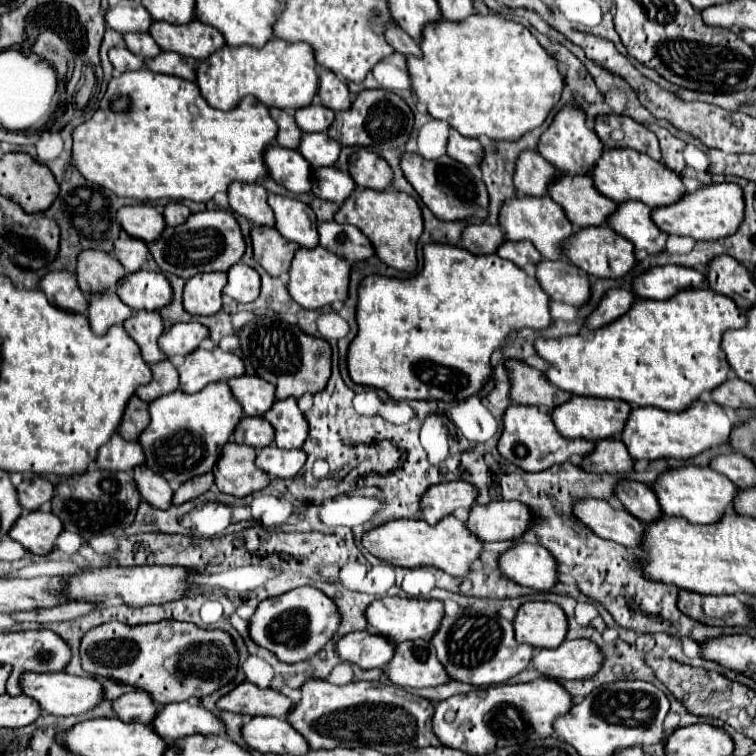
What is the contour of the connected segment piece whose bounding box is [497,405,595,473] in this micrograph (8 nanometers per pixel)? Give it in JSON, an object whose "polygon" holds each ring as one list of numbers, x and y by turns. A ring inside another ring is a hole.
{"polygon":[[511,405,505,411,505,427,503,433,499,437,499,453,513,465,517,465,523,471,545,471,553,465,561,465,565,461,579,461,587,455,593,453,595,445,591,441,585,439,577,439,577,441,569,441,565,437,561,437,561,433,557,431,549,411,545,409,537,409,537,407,523,407,523,405]]}

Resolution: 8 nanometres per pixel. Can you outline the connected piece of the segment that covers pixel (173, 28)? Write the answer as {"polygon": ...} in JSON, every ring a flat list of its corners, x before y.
{"polygon":[[193,19,189,25,169,25,165,21,155,21,149,33,163,51,175,51,197,61,207,59,225,47,223,35,197,19]]}

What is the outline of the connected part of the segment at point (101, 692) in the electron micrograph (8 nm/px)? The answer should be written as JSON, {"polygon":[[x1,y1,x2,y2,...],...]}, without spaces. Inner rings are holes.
{"polygon":[[25,673,21,677,23,691,37,699,49,715,83,715,105,699,105,687,95,677,77,677,69,673]]}

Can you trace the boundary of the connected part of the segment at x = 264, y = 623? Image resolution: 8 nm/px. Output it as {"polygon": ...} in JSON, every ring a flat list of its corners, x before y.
{"polygon":[[297,587,279,597,271,597,259,603,255,615,249,621,251,639,275,653,285,663,299,663,315,657,337,633,341,625,341,613,331,597,315,587]]}

